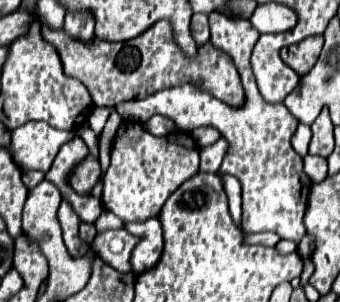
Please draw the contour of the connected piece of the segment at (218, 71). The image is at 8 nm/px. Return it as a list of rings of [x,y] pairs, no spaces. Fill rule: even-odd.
[[[157,21],[145,33],[129,41],[127,71],[121,71],[117,65],[117,55],[125,47],[125,43],[107,43],[95,37],[91,43],[83,45],[67,37],[65,31],[51,31],[45,25],[43,25],[43,39],[49,41],[59,51],[65,75],[79,79],[89,89],[93,103],[101,107],[103,105],[115,107],[123,101],[143,99],[161,89],[171,89],[177,85],[185,85],[189,81],[193,81],[193,85],[199,87],[201,91],[207,91],[232,107],[243,105],[243,87],[239,73],[233,65],[233,59],[225,51],[217,51],[211,43],[201,45],[195,59],[187,59],[173,41],[169,21]]]

